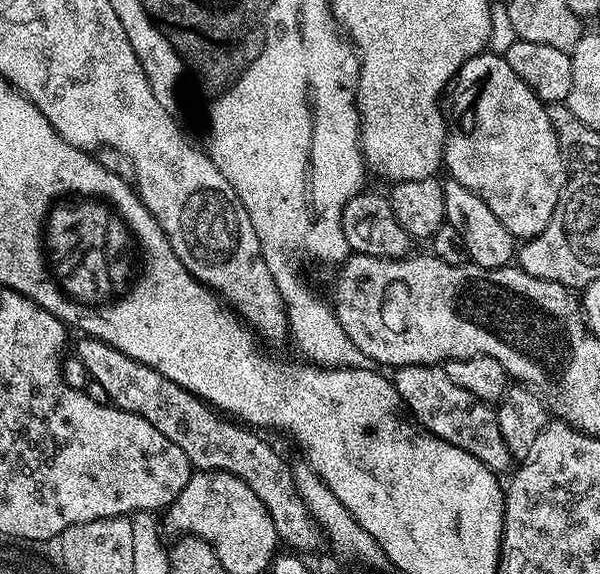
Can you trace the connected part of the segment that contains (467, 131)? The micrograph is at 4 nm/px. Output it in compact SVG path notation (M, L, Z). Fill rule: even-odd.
M491 50L478 53L456 71L450 96L451 92L452 105L446 108L444 138L443 167L446 172L448 168L447 175L470 191L477 192L512 236L527 238L546 230L566 183L566 169L544 101L536 97L534 90L530 90L514 70L510 70L503 55Z

